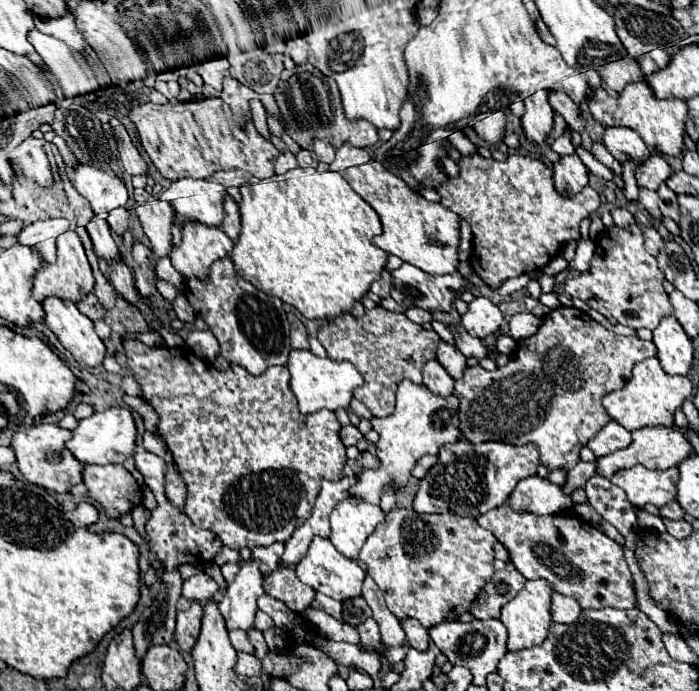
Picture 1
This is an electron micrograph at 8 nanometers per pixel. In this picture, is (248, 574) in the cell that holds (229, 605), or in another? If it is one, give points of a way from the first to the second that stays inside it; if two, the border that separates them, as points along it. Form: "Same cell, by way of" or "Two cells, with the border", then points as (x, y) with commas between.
Same cell, by way of (233, 595)

